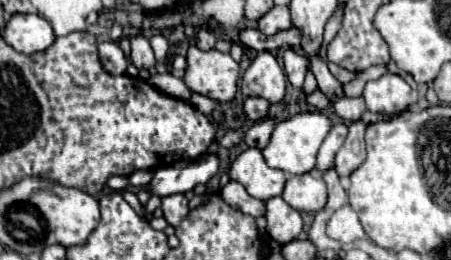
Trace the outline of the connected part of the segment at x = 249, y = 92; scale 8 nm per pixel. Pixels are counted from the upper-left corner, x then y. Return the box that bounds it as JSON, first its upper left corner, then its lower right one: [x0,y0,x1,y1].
[242,52,286,102]

